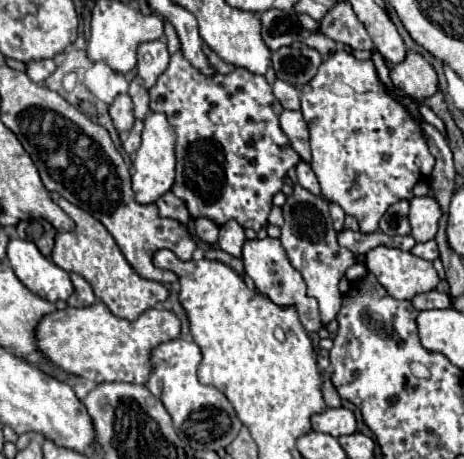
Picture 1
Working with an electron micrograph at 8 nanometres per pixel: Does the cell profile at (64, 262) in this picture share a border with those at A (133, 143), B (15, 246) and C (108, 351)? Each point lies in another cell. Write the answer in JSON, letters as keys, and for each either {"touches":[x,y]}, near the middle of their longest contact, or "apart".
{"A":"apart","B":{"touches":[58,266]},"C":{"touches":[125,318]}}

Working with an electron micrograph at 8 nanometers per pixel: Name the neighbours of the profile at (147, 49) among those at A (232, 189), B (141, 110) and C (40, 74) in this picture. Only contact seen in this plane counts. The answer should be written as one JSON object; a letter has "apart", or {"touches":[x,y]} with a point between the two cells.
{"A":{"touches":[162,72]},"B":{"touches":[143,82]},"C":"apart"}

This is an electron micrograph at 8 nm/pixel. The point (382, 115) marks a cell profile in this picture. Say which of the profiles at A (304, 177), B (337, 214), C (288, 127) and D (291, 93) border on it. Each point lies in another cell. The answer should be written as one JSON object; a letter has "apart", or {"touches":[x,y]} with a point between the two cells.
{"A":{"touches":[317,179]},"B":{"touches":[339,206]},"C":{"touches":[308,135]},"D":{"touches":[300,99]}}

